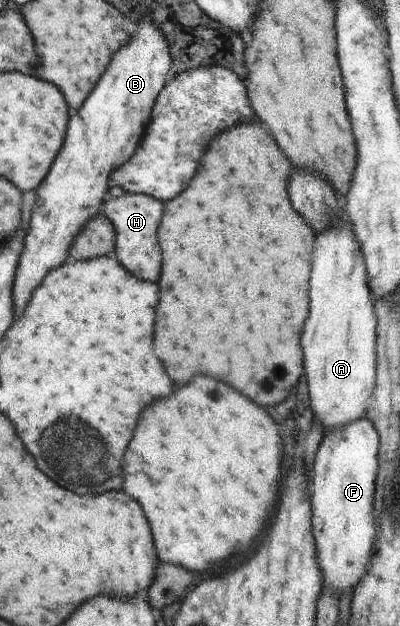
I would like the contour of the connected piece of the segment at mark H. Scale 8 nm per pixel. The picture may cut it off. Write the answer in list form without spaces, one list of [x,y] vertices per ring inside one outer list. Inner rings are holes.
[[[125,193],[119,198],[109,199],[103,207],[103,214],[112,222],[115,233],[118,234],[113,257],[124,269],[134,272],[134,276],[140,276],[148,282],[158,282],[160,278],[162,246],[159,245],[158,231],[165,211],[166,205],[162,201],[139,193]]]

